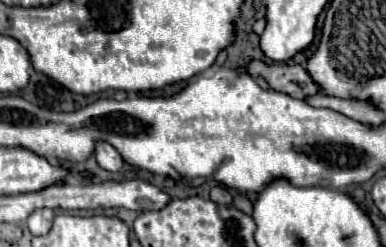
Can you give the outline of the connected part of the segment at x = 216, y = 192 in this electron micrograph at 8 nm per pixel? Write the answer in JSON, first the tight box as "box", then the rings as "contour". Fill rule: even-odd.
{"box":[211,185,233,207],"contour":[[[215,185],[215,187],[211,187],[211,201],[215,201],[217,205],[225,205],[225,207],[229,207],[231,201],[233,201],[233,197],[231,197],[231,193],[229,193],[225,187]]]}

